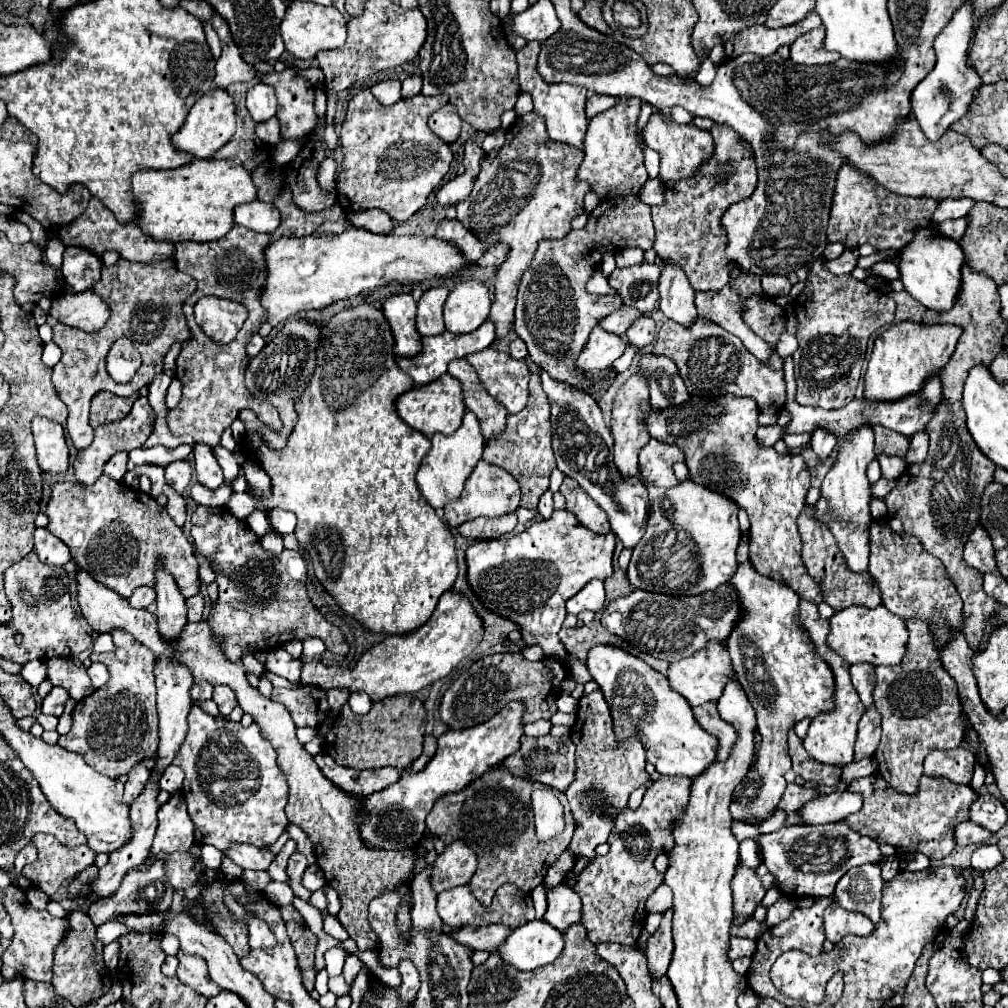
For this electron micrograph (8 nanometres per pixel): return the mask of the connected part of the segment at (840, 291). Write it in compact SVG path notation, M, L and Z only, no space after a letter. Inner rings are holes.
M818 262L812 264L806 290L796 298L796 318L798 318L798 350L794 352L794 374L796 374L796 402L802 406L818 406L826 410L842 408L854 400L854 392L860 380L860 370L864 364L866 342L878 328L890 324L894 320L896 304L882 290L868 288L866 284L854 280L850 274L834 276L824 270Z

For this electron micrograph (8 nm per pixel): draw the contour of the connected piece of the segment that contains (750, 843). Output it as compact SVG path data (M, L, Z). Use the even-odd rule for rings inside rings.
M745 839L739 845L739 858L741 864L749 868L757 868L762 863L760 848L753 839Z

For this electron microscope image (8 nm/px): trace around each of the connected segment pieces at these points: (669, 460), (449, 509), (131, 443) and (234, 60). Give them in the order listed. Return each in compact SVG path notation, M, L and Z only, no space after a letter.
M650 438L640 452L640 482L644 486L676 486L678 480L672 470L676 462L684 462L684 454L678 446Z
M480 460L476 464L476 468L472 470L470 478L466 480L466 486L462 490L462 494L448 502L442 508L442 520L450 526L450 528L458 528L460 524L464 524L466 520L474 520L478 516L486 516L486 518L498 518L498 516L506 516L516 512L516 508L520 506L520 486L516 482L514 476L506 474L506 470L488 464L484 460Z
M140 396L140 398L134 402L132 410L130 410L122 420L98 426L98 428L94 430L94 440L92 440L92 444L90 444L88 448L80 450L78 456L76 456L76 462L74 462L76 482L82 484L82 486L90 486L90 484L96 482L98 476L104 472L104 464L110 460L112 454L140 448L140 446L146 442L148 434L152 432L152 424L150 424L150 420L148 420L148 414L150 414L150 412L152 412L152 408L150 408L148 400L146 400L144 396Z
M218 14L212 16L212 26L218 32L218 38L222 42L222 56L216 64L216 88L226 88L234 82L248 82L254 78L254 68L248 66L242 58L238 48L234 46L234 40L230 38L230 30L226 26L226 22L222 22L222 18L218 18Z

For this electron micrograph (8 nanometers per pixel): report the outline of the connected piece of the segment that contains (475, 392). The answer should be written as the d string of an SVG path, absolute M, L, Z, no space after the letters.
M454 360L448 366L448 374L460 380L464 404L468 410L472 410L478 416L484 440L490 442L498 434L502 434L502 430L506 428L506 416L508 416L506 408L500 402L494 402L494 398L490 398L486 390L482 390L474 374L474 368L466 360Z

